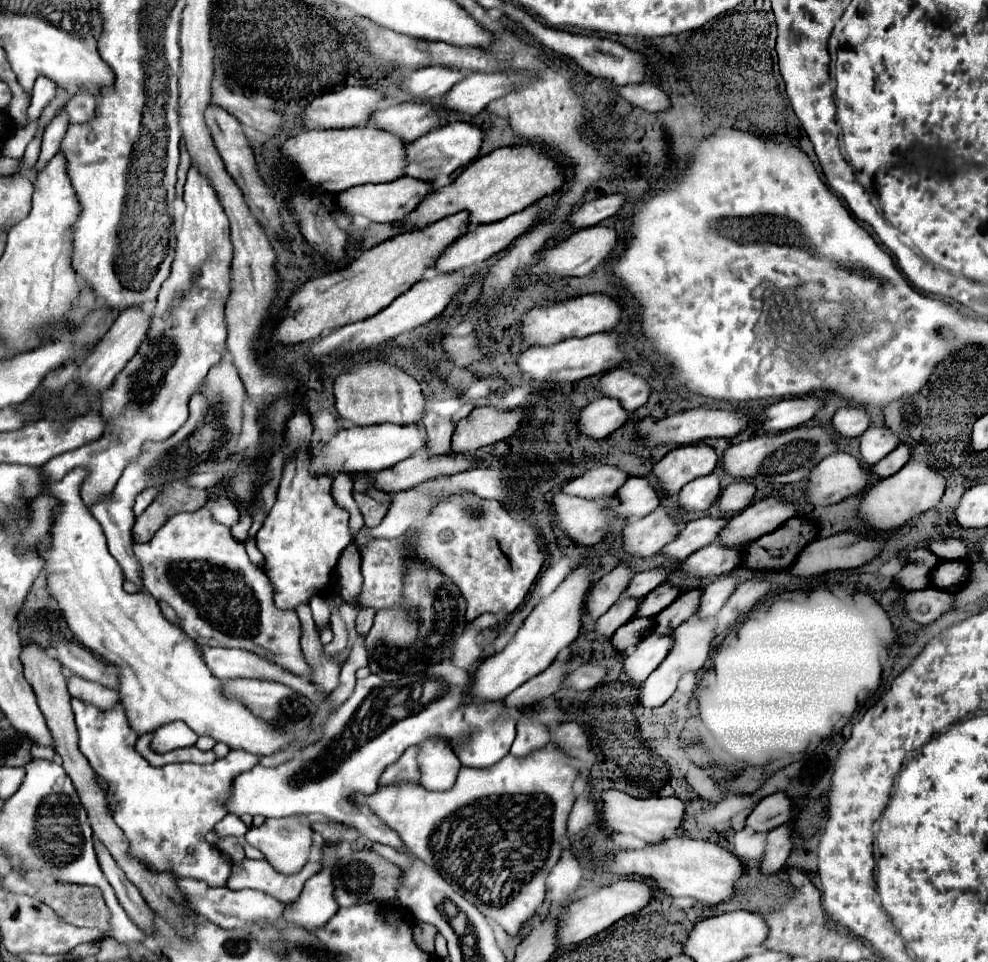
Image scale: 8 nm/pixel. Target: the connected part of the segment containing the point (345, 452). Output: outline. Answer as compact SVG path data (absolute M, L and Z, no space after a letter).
M380 423L368 427L352 427L340 429L328 445L310 443L312 451L312 473L322 475L324 471L340 471L340 473L362 473L362 471L382 471L398 461L412 457L416 451L424 451L426 447L426 431L418 423L414 425L394 425Z

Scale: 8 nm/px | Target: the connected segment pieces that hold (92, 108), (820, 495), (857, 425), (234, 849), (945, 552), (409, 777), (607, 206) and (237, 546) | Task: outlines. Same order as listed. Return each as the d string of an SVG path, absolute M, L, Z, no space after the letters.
M76 93L68 101L70 123L88 123L96 115L96 97L90 93Z
M834 453L812 469L806 495L814 505L840 503L846 497L858 495L868 487L868 475L860 461L848 453Z
M846 405L840 407L834 415L834 429L846 437L856 437L862 435L868 425L870 425L870 415L864 407L860 405Z
M210 831L210 833L206 835L206 841L208 841L208 843L216 843L216 847L218 847L222 853L230 855L232 863L236 863L236 865L240 865L240 863L246 859L244 849L242 849L242 845L240 845L240 839L236 839L236 837L218 837L214 831Z
M940 539L936 543L930 543L928 549L934 551L936 555L940 555L940 559L948 559L948 561L960 561L960 559L968 557L968 553L970 553L966 541L962 541L962 539Z
M408 747L406 753L384 769L380 777L380 785L388 785L392 781L420 781L420 767L418 767L418 747Z
M614 193L614 195L606 195L600 199L588 201L576 213L570 215L570 223L578 229L592 227L592 225L612 217L624 203L626 203L626 195L622 195L622 193Z
M206 507L194 513L182 511L172 515L148 543L132 543L132 551L140 561L144 589L160 603L162 613L170 621L178 623L182 631L200 647L240 647L268 657L294 675L308 677L312 673L312 667L306 663L298 643L300 621L296 613L282 611L274 605L272 581L248 559L244 543L238 543L230 535L230 527L212 521Z

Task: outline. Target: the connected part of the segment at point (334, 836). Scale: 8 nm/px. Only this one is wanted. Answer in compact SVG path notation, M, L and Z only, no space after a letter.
M314 823L314 831L320 831L320 835L322 835L322 839L326 843L332 843L332 841L354 841L358 837L356 831L352 831L346 825L340 825L340 823Z

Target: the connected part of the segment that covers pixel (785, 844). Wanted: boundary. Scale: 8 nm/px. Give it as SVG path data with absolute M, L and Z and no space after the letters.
M780 825L768 833L768 847L762 859L764 873L776 873L786 865L786 859L792 853L792 827Z

